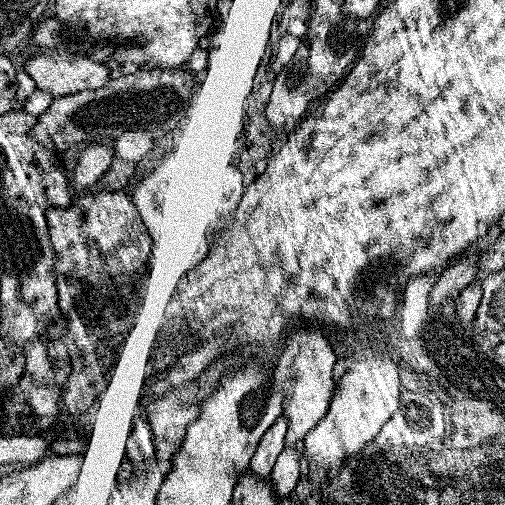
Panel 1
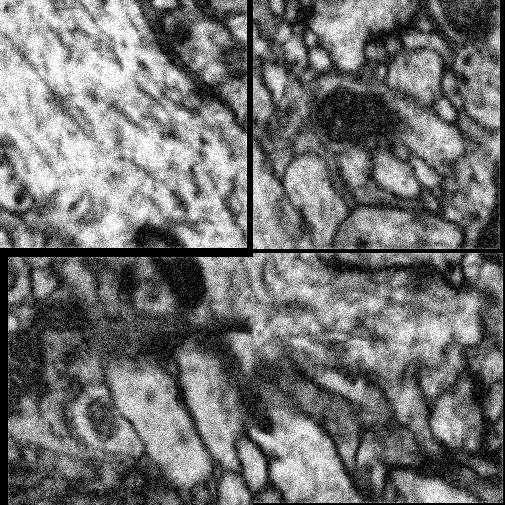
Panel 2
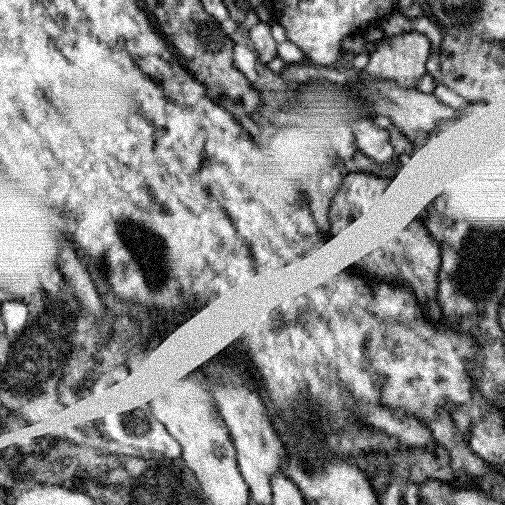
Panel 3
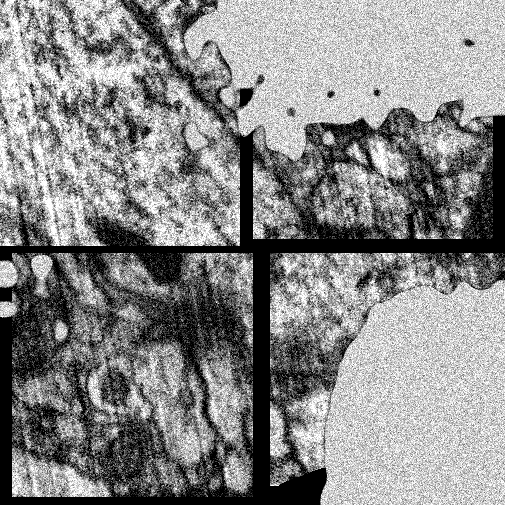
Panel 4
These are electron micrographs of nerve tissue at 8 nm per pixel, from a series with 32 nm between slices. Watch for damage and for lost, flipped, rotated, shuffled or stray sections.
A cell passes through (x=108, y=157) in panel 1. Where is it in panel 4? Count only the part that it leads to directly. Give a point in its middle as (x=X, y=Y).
(x=387, y=162)

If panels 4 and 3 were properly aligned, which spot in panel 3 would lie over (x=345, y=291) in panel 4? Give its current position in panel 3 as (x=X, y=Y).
(x=350, y=346)

